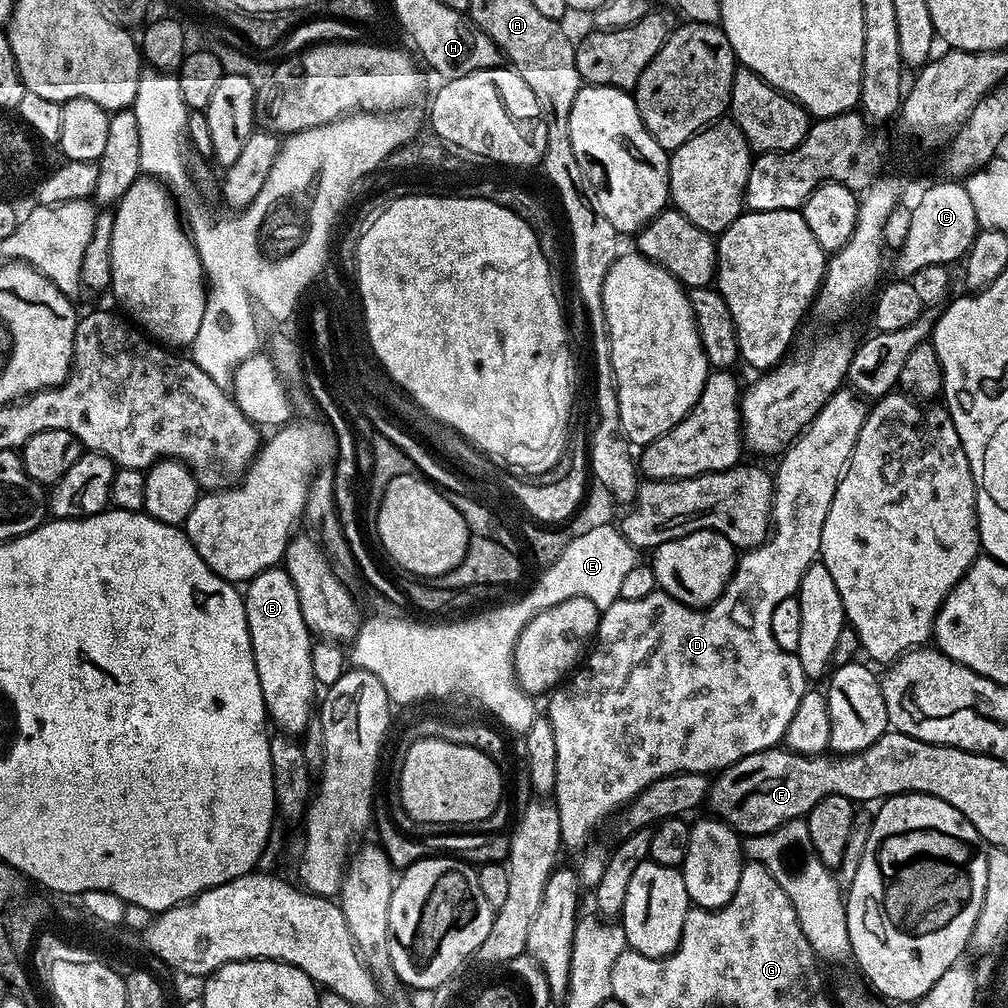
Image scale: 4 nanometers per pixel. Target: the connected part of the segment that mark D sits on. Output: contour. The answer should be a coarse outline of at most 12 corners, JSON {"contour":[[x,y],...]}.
{"contour":[[866,412],[784,449],[768,539],[703,610],[601,611],[547,697],[567,847],[675,772],[775,748],[770,614],[817,563]]}

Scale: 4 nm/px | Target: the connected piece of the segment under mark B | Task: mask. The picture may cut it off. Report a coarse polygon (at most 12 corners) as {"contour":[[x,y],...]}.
{"contour":[[283,567],[243,598],[267,719],[313,719],[314,637]]}

